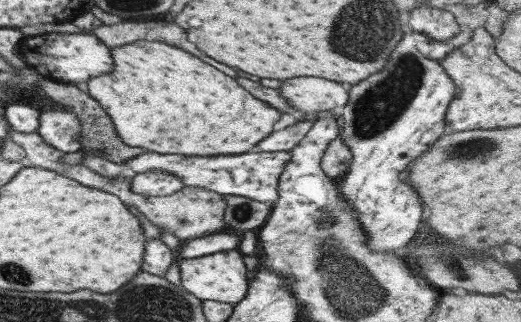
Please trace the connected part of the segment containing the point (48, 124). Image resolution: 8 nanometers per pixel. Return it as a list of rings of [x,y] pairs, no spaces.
[[[65,109],[40,111],[36,133],[50,147],[68,153],[79,150],[79,133],[81,125],[76,116]]]

